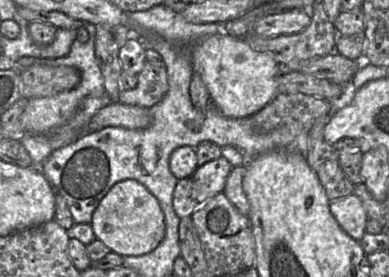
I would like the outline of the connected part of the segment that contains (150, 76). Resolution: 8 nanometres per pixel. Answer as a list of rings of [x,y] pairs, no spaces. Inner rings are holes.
[[[148,61],[137,75],[138,82],[134,89],[120,91],[119,102],[125,105],[150,109],[158,104],[169,89],[167,69]]]

